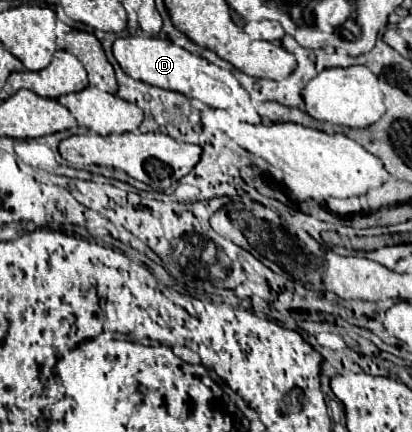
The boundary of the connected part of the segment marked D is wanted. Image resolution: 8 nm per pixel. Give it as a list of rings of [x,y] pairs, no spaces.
[[[147,35],[117,39],[113,43],[113,55],[115,55],[117,63],[121,65],[121,69],[135,81],[143,81],[143,83],[149,83],[159,89],[183,93],[187,97],[203,101],[209,107],[227,109],[241,121],[261,123],[257,109],[253,107],[247,91],[243,89],[243,85],[237,81],[237,77],[231,71],[221,69],[195,53],[189,53],[187,49],[175,45],[169,39],[147,37]]]

